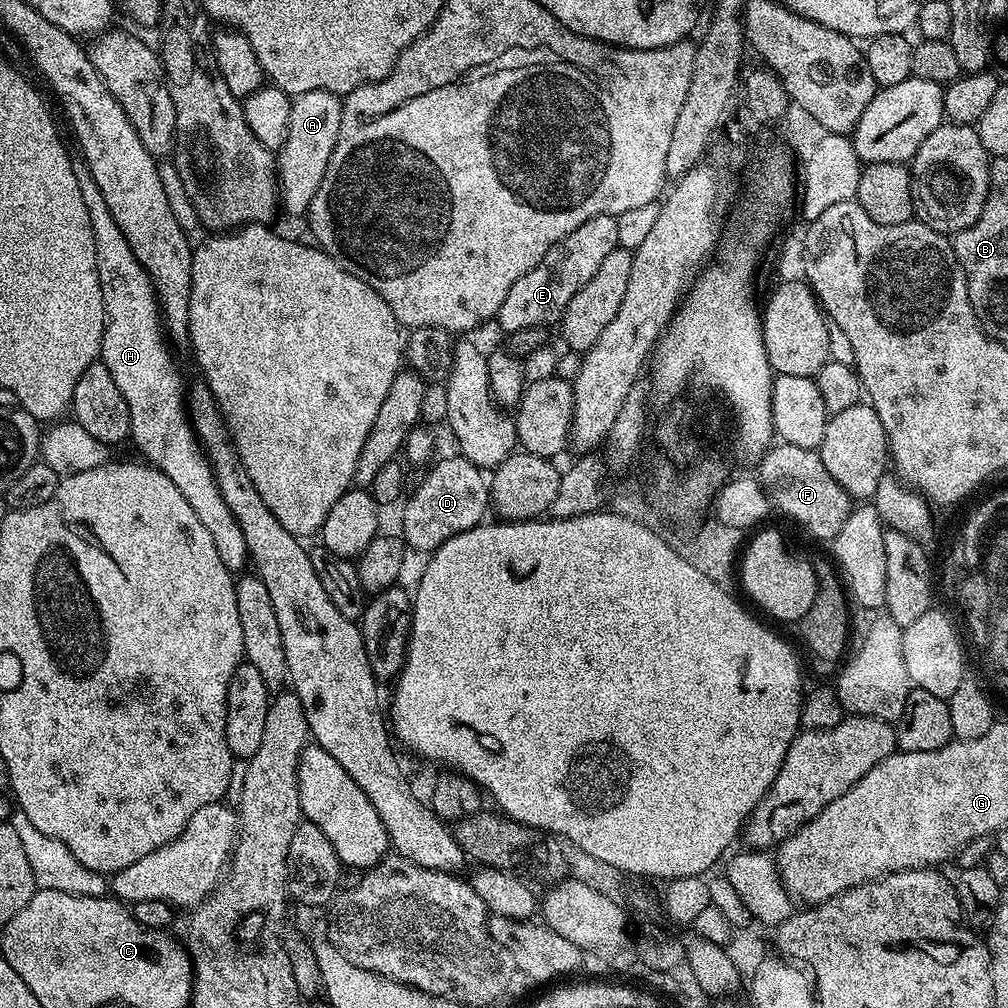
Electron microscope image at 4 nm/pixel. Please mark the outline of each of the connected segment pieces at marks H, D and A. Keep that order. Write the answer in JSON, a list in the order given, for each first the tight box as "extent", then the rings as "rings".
[{"extent":[72,158,249,574],"rings":[[[76,158],[72,161],[72,169],[74,178],[78,178],[78,190],[82,190],[82,202],[86,202],[86,210],[90,214],[94,230],[94,258],[98,258],[98,282],[102,286],[104,337],[98,360],[110,370],[114,386],[118,386],[118,390],[122,390],[122,398],[126,398],[132,427],[131,443],[136,443],[137,450],[145,455],[143,457],[147,463],[162,474],[166,474],[166,478],[170,478],[170,482],[174,482],[174,486],[182,490],[182,498],[186,498],[186,502],[194,506],[194,514],[198,514],[202,526],[210,530],[210,538],[214,538],[214,546],[218,546],[222,562],[233,574],[239,573],[241,571],[239,568],[249,563],[246,538],[242,536],[242,526],[238,526],[234,514],[230,512],[230,506],[226,506],[226,498],[222,498],[216,474],[210,466],[207,454],[200,446],[196,431],[192,428],[192,421],[188,418],[186,383],[184,384],[183,378],[180,377],[180,368],[172,357],[173,349],[166,339],[160,304],[156,300],[156,288],[150,282],[146,270],[138,262],[134,250],[130,250],[122,230],[118,230],[118,222],[114,222],[110,206],[106,206],[106,198],[102,198],[102,190],[98,190],[98,182],[94,182],[88,165],[83,159]]]},{"extent":[402,454,490,554],"rings":[[[448,454],[437,459],[423,473],[421,485],[406,501],[408,505],[404,508],[402,539],[411,551],[413,548],[416,552],[431,554],[441,548],[447,540],[454,538],[454,534],[462,534],[466,530],[478,527],[487,517],[484,515],[490,512],[490,480],[474,462],[459,454]]]},{"extent":[278,90,343,217],"rings":[[[306,90],[306,94],[292,97],[290,130],[286,142],[278,149],[278,183],[282,193],[282,208],[292,216],[303,217],[314,202],[314,194],[318,194],[318,186],[322,186],[322,178],[326,174],[330,154],[338,142],[338,126],[342,126],[343,109],[343,99],[337,93],[326,90]]]}]

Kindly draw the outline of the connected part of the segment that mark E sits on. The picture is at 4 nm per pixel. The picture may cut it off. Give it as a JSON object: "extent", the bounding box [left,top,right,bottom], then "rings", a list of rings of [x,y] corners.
{"extent":[495,216,619,333],"rings":[[[595,216],[582,222],[578,230],[558,241],[546,254],[546,258],[534,266],[534,270],[522,274],[522,278],[510,286],[506,302],[502,302],[495,315],[495,319],[500,320],[501,333],[555,325],[564,315],[570,298],[574,298],[574,294],[578,294],[578,290],[582,290],[582,286],[586,286],[594,274],[598,274],[606,254],[619,247],[617,217]]]}

